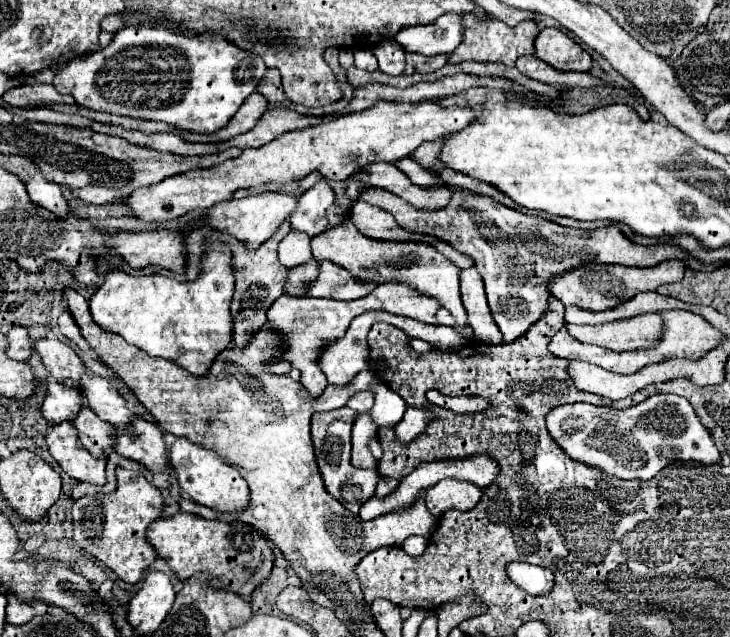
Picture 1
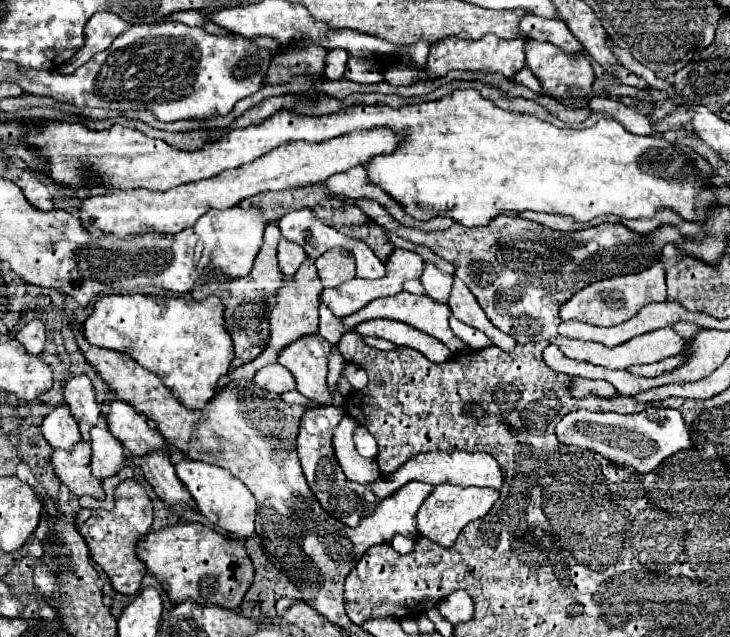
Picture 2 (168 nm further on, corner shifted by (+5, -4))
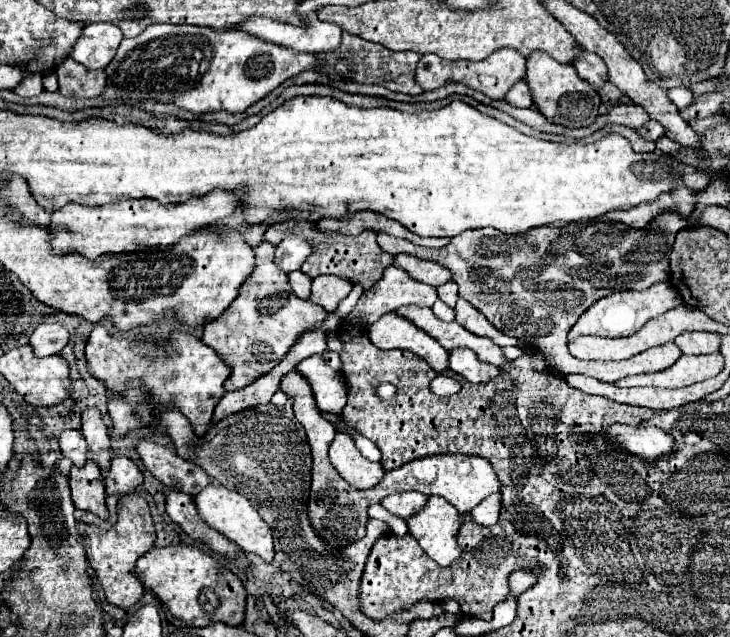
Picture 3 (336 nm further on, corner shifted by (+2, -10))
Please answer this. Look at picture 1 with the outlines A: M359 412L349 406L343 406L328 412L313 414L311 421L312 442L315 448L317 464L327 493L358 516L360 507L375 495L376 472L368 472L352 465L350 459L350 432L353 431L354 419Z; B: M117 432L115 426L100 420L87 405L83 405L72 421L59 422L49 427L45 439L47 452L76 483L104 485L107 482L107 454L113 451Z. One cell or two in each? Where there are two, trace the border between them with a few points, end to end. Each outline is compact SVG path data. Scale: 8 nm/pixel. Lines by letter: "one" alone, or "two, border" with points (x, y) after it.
A: one
B: two, border (71, 421), (71, 425), (77, 431), (80, 443), (94, 456), (106, 457)

